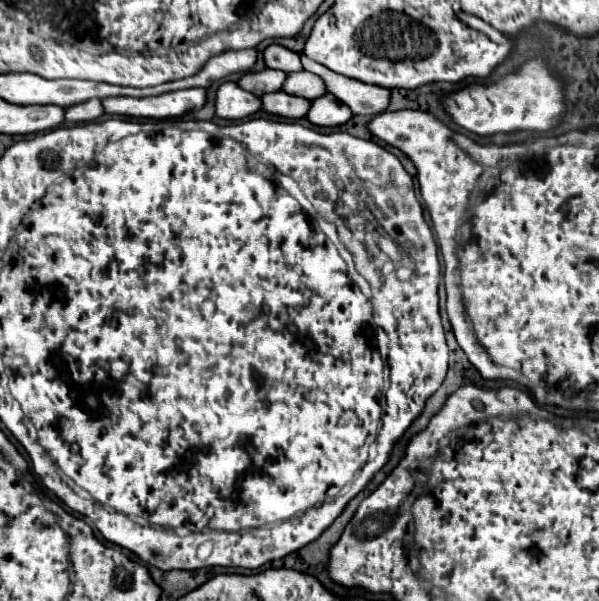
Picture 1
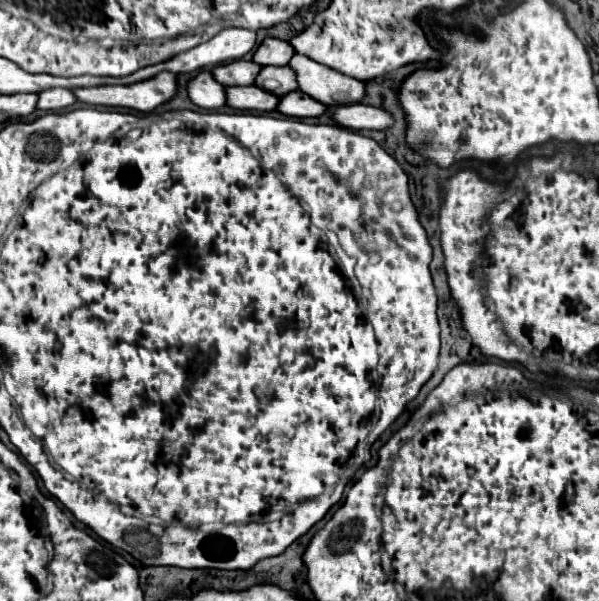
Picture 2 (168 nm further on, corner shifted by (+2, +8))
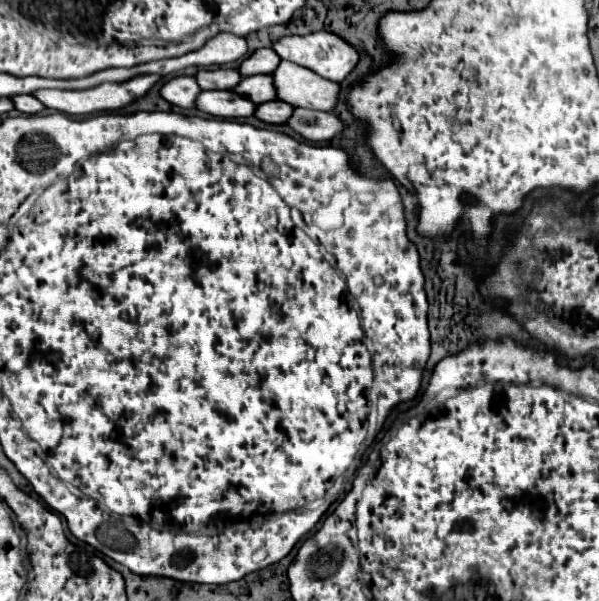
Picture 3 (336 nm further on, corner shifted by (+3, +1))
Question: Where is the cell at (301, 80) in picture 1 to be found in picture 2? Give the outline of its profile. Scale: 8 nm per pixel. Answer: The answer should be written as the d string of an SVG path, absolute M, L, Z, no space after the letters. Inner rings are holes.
M264 66L262 74L258 74L256 78L256 86L282 96L298 90L298 80L296 80L296 72L290 66L284 66L284 68Z

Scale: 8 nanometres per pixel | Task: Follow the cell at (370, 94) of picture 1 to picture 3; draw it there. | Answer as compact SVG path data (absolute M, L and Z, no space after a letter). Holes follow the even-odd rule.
M281 61L271 73L277 99L293 107L331 111L337 105L339 85L289 61Z

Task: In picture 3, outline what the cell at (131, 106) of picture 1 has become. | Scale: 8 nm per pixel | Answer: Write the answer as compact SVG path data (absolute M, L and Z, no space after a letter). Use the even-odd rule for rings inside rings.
M137 75L129 81L123 83L101 83L97 87L91 89L83 89L83 91L61 91L61 89L39 89L33 93L33 97L37 97L47 109L55 109L67 115L89 115L89 113L101 113L101 111L113 111L113 109L121 109L125 105L129 105L131 101L135 101L137 97L143 97L153 83L159 81L159 75Z

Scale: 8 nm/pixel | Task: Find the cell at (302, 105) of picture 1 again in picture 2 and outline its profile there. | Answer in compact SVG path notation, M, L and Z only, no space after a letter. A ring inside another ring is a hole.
M230 86L228 88L228 106L236 110L258 110L272 112L278 108L278 96L262 90L258 86Z

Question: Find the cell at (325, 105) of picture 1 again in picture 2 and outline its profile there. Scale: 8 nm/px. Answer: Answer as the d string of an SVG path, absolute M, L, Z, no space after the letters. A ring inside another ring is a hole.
M294 90L286 96L280 98L278 112L286 116L296 116L296 118L308 118L308 116L322 116L326 112L326 104L300 94L300 90Z

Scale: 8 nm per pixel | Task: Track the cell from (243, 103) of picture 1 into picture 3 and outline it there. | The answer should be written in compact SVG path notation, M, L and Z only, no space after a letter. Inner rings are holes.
M173 77L171 81L167 81L161 87L159 95L165 101L177 105L177 107L191 109L191 107L195 107L195 99L197 99L199 91L201 91L201 87L197 85L195 79L191 79L191 77Z

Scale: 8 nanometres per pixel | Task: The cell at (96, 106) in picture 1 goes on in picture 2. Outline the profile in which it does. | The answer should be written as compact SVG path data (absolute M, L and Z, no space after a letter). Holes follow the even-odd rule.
M54 88L54 90L44 90L38 94L38 108L44 112L56 112L56 110L64 110L70 108L72 104L78 102L78 98L74 96L72 90L68 88Z

